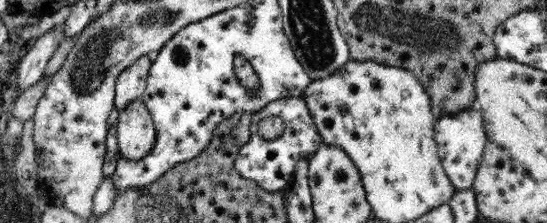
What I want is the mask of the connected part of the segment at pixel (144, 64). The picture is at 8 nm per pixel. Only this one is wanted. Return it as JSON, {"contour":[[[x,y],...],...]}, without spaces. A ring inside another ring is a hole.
{"contour":[[[142,55],[141,58],[134,60],[127,69],[118,75],[114,107],[119,112],[125,109],[134,99],[142,97],[154,56]]]}

